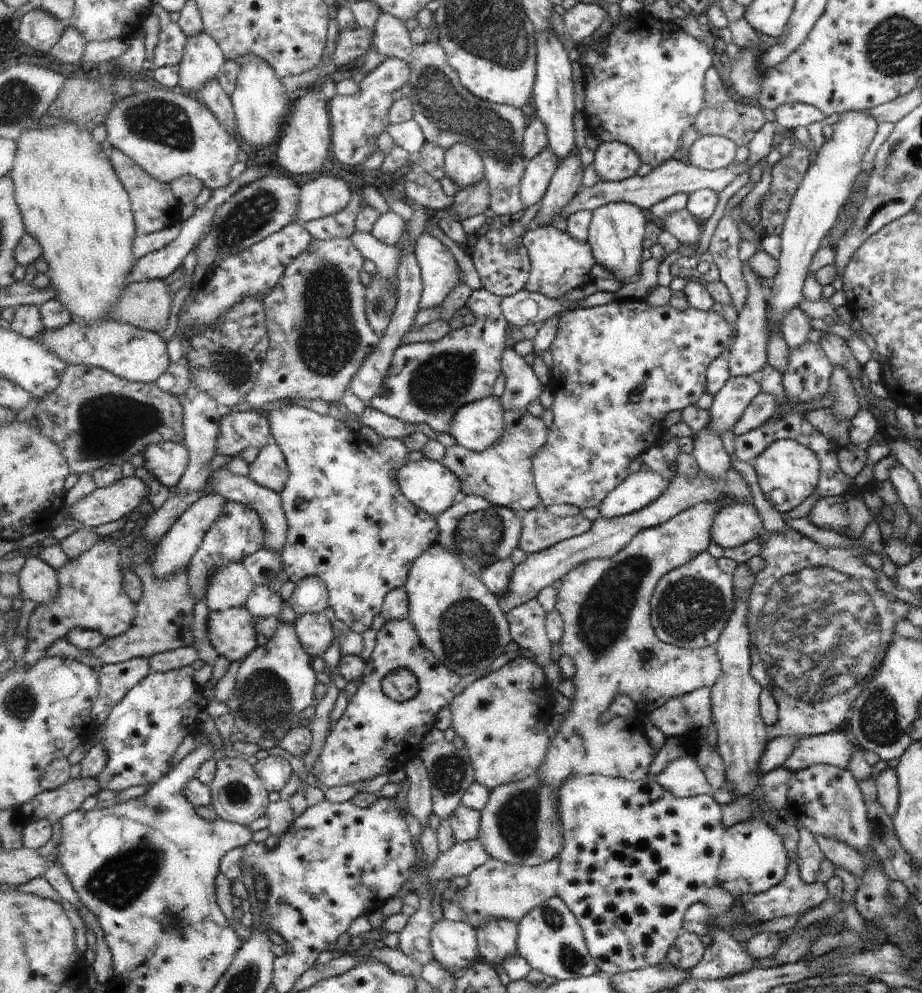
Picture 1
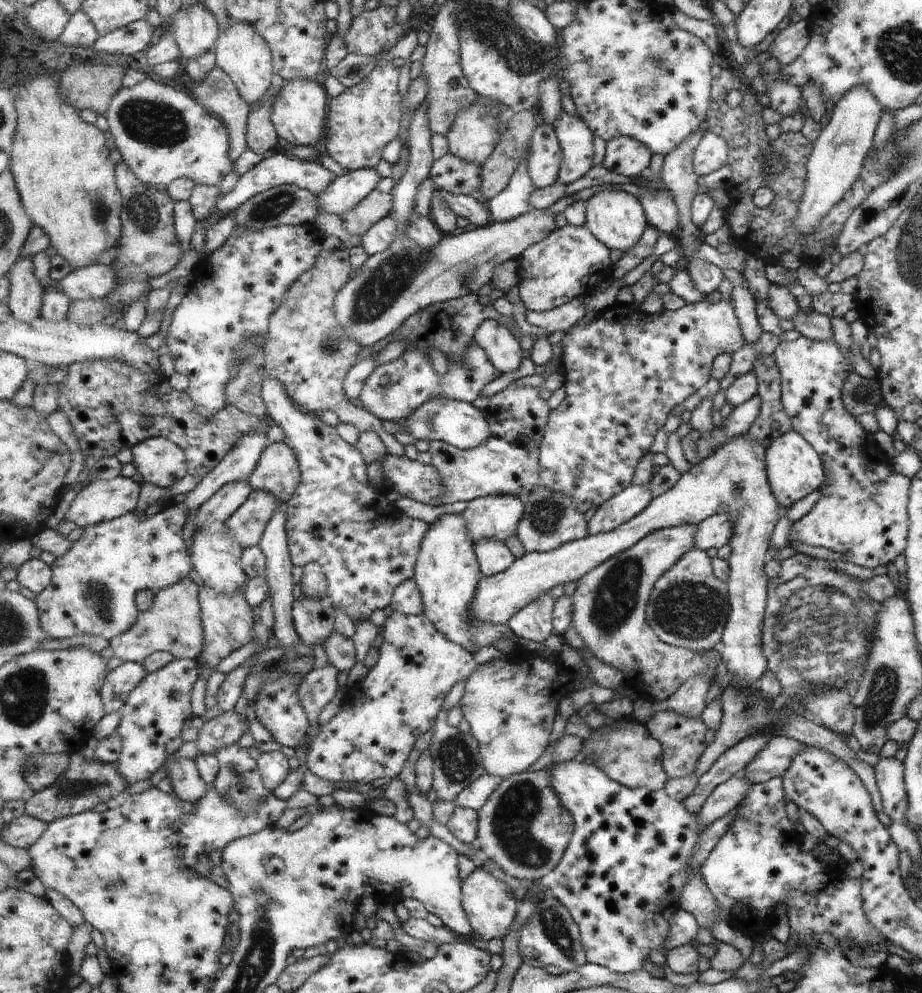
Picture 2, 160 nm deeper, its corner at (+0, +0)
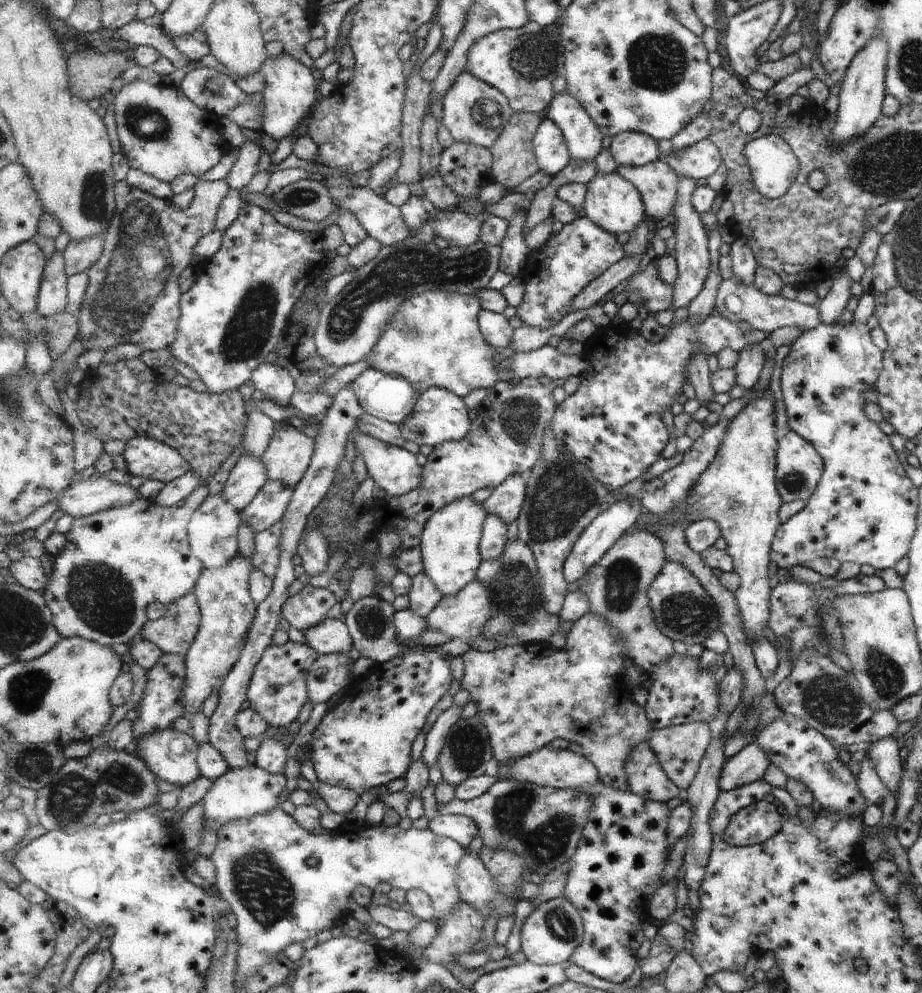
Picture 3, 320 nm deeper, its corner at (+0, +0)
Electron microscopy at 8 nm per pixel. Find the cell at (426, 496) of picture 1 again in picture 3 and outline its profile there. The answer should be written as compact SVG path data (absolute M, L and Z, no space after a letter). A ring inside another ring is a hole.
M359 433L354 438L354 446L356 455L362 457L367 468L367 474L371 476L375 482L375 486L381 488L385 493L397 497L405 497L412 490L418 488L422 484L424 467L417 462L417 456L387 442L383 442L374 436Z

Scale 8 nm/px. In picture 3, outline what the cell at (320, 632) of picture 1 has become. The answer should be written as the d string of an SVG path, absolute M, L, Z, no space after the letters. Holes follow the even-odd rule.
M305 585L298 593L291 595L283 609L283 617L301 632L321 625L329 619L331 608L339 602L329 588Z

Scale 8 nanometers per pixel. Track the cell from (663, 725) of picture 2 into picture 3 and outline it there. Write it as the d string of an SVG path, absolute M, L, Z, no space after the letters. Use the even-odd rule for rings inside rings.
M589 611L582 619L573 623L571 632L566 636L567 644L565 648L556 651L550 642L534 642L534 644L522 645L509 645L501 648L497 648L494 651L481 652L481 651L467 651L461 657L464 663L464 675L461 680L461 686L467 690L471 696L471 699L477 706L477 714L481 717L483 724L486 726L490 734L490 743L494 750L497 762L499 764L506 763L507 761L514 761L516 758L526 757L528 754L534 753L536 750L542 749L557 740L557 738L563 738L567 740L570 745L574 746L577 750L585 755L597 768L601 776L601 780L610 787L613 787L620 791L631 791L628 781L628 774L626 771L627 761L630 759L633 751L641 744L647 743L654 750L654 753L658 756L663 770L669 775L669 778L675 782L679 788L688 790L691 783L698 776L702 760L706 756L709 745L714 741L711 727L707 723L701 721L691 723L688 725L679 725L677 727L667 727L666 729L655 729L652 726L650 718L646 715L646 710L643 707L643 702L639 698L632 698L636 696L634 691L630 690L625 685L625 670L629 665L628 660L628 642L624 641L622 637L622 631L612 627L608 620L600 614L595 614Z

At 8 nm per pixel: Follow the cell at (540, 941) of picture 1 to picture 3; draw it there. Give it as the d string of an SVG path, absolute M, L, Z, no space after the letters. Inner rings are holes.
M555 897L543 901L524 921L521 929L521 950L527 960L536 965L564 965L569 963L574 952L583 944L586 934L582 914L576 909L573 901L565 897Z

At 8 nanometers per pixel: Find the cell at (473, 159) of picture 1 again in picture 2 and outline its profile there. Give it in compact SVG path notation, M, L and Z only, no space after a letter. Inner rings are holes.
M478 94L476 101L470 107L461 109L456 114L456 118L453 118L454 123L450 128L450 132L446 134L450 142L451 154L478 164L483 168L499 142L500 130L498 126L500 125L500 115L507 108L508 106L504 105L500 100L493 100Z

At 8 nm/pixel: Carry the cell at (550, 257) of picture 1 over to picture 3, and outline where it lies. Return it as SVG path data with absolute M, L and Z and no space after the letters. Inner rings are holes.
M587 216L577 217L558 233L553 233L539 250L529 254L529 264L520 276L525 292L516 316L525 325L551 330L571 314L576 298L625 255L624 246L612 232Z

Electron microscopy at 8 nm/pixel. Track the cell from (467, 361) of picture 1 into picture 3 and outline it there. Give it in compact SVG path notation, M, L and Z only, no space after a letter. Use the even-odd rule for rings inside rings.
M371 367L362 372L355 381L348 385L348 388L356 392L358 401L369 416L375 415L398 426L411 416L421 394L417 392L413 383L406 378L394 374L385 374Z

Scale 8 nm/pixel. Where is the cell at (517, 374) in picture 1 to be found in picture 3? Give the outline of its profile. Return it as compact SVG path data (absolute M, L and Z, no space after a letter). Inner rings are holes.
M483 309L479 313L478 321L480 329L486 341L494 349L502 349L508 347L513 340L514 328L511 328L508 318L501 313Z

